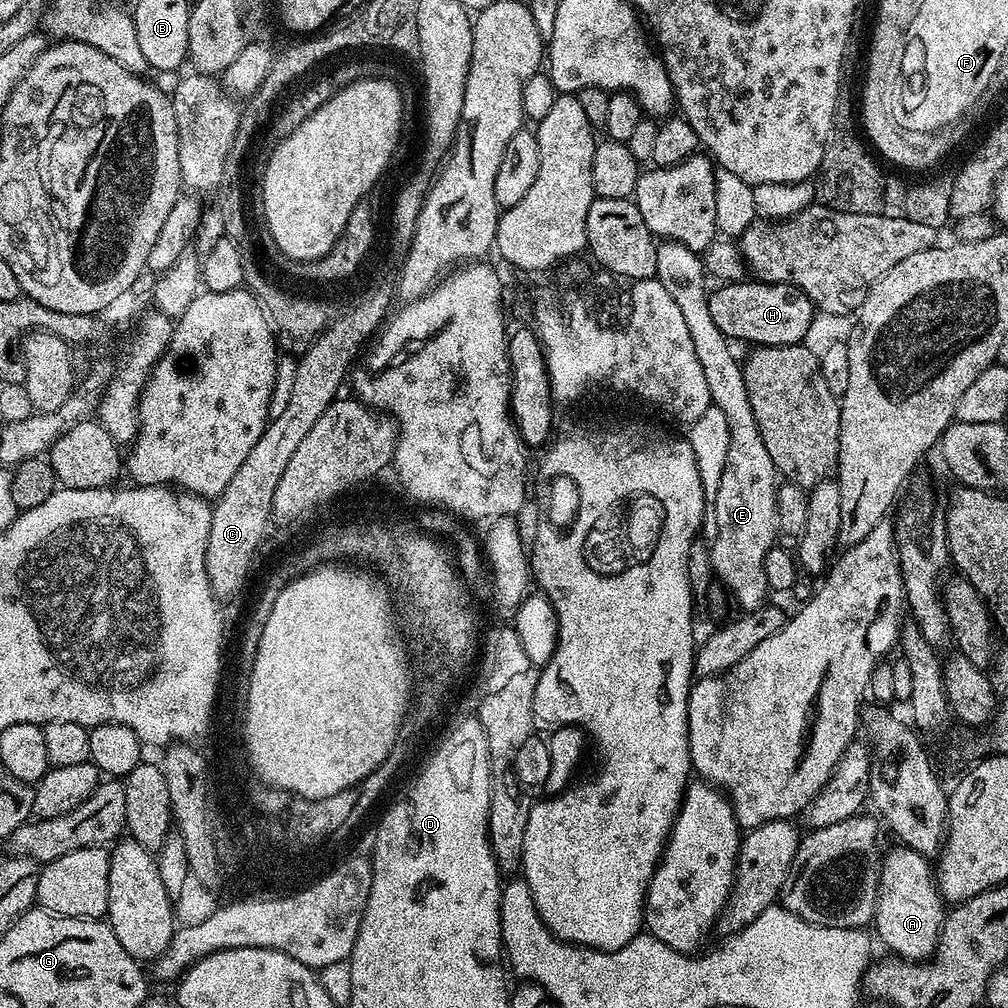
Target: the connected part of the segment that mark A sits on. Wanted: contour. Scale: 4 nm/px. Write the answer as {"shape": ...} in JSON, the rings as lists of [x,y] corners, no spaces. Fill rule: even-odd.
{"shape":[[[903,846],[883,853],[880,885],[876,899],[874,929],[893,957],[902,960],[926,960],[936,951],[944,926],[946,902],[936,889],[936,877],[929,857]]]}

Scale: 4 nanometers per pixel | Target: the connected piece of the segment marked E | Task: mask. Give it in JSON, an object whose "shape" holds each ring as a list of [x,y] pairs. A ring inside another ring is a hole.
{"shape":[[[671,242],[657,243],[656,257],[658,266],[654,279],[662,282],[670,298],[674,298],[686,327],[690,329],[694,354],[698,354],[698,362],[702,365],[712,404],[726,414],[726,422],[730,426],[730,446],[726,450],[722,482],[710,504],[711,512],[718,518],[718,538],[714,538],[710,552],[712,568],[725,593],[740,610],[751,610],[761,607],[770,596],[764,563],[766,554],[777,543],[780,531],[780,507],[776,501],[778,473],[774,462],[770,462],[766,442],[762,442],[762,434],[754,422],[754,410],[750,406],[750,394],[746,394],[741,361],[736,361],[729,337],[724,336],[722,330],[714,326],[714,318],[710,318],[710,280],[705,273],[703,259],[694,250]]]}

